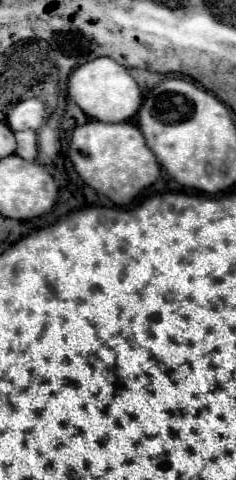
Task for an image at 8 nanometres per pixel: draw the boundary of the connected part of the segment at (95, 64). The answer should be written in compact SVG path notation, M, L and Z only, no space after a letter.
M106 56L86 62L70 74L68 96L84 110L86 116L102 122L126 122L138 112L142 104L142 94L136 80L128 74L124 66Z

